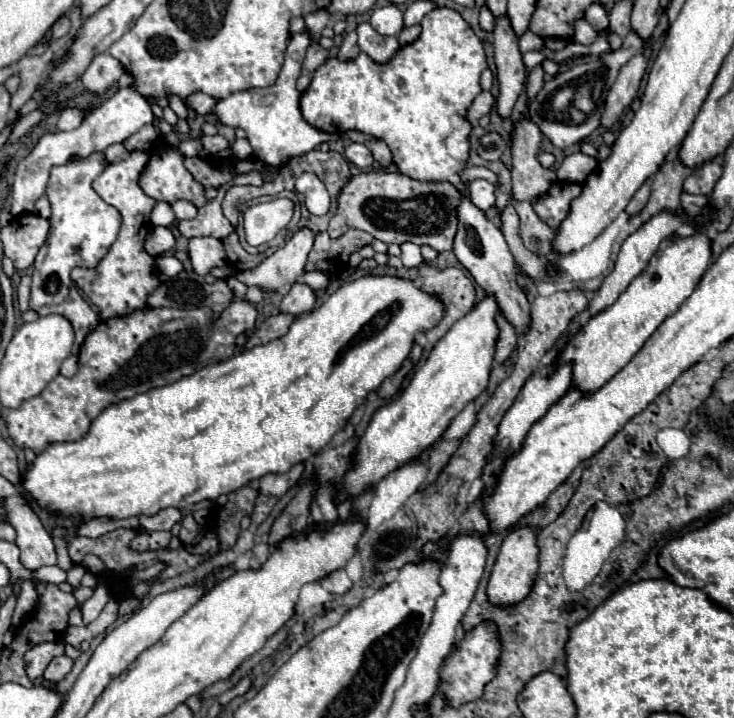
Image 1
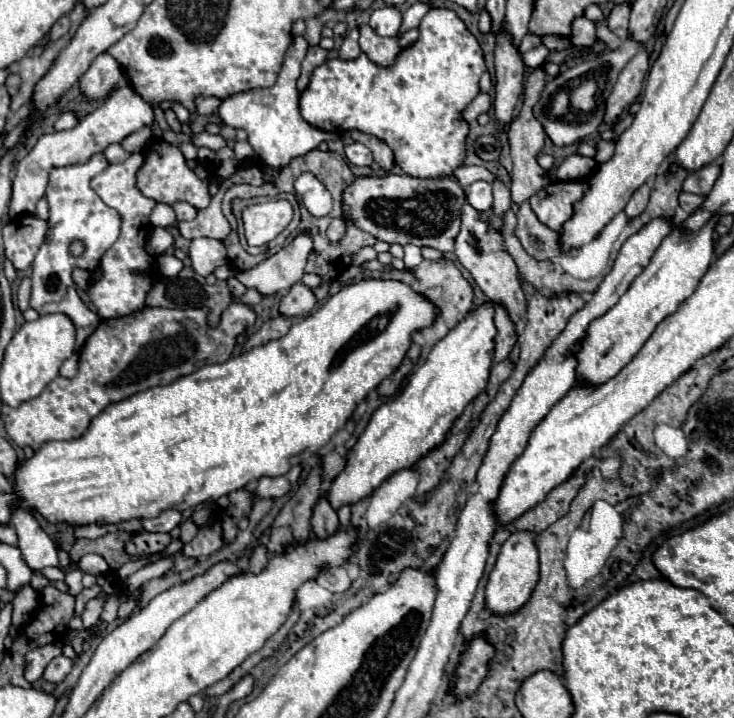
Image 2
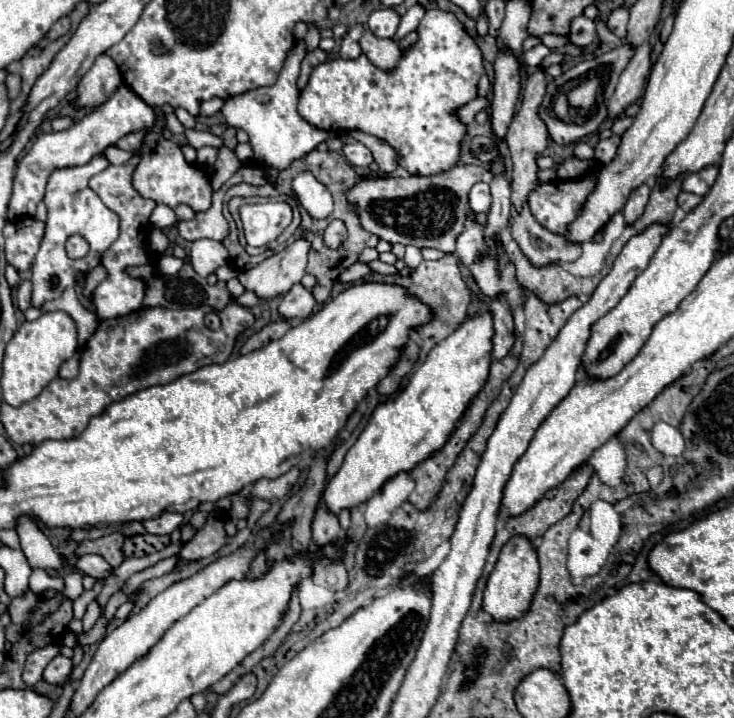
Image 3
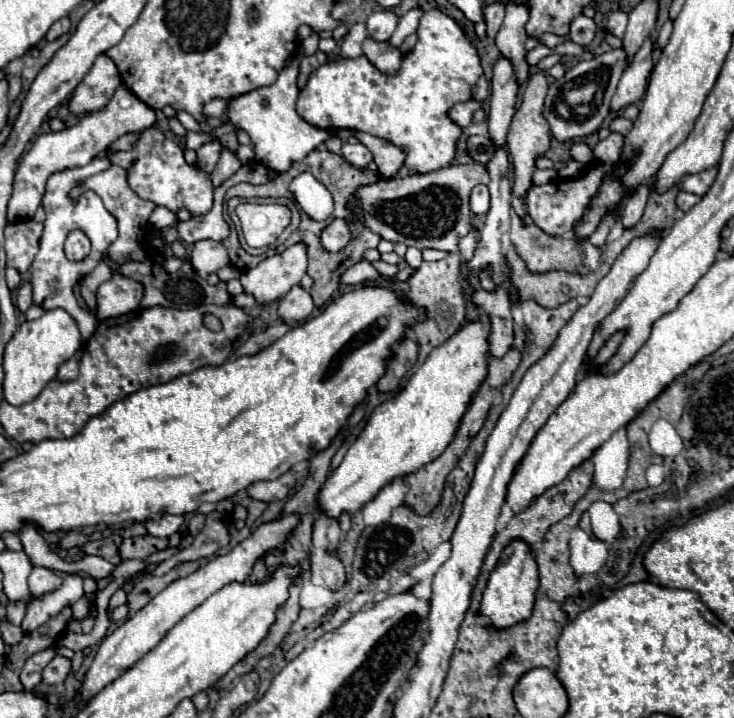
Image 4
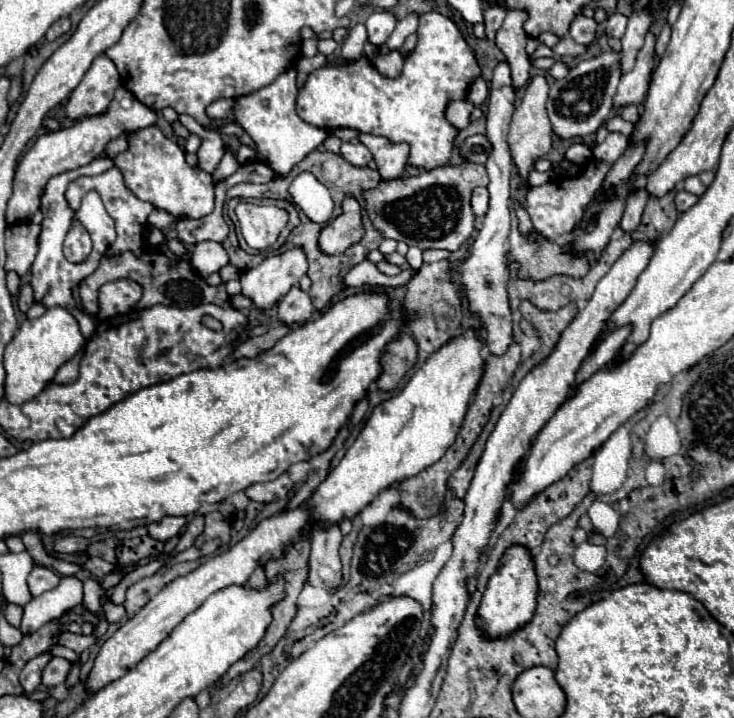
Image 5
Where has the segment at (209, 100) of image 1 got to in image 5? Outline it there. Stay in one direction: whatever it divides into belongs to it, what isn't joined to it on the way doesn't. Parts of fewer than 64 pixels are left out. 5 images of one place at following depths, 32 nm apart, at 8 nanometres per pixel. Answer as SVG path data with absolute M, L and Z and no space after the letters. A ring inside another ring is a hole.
M226 98L226 100L216 100L208 106L208 116L210 118L216 118L216 120L226 120L226 118L232 118L232 110L234 110L234 104L236 100L232 98Z

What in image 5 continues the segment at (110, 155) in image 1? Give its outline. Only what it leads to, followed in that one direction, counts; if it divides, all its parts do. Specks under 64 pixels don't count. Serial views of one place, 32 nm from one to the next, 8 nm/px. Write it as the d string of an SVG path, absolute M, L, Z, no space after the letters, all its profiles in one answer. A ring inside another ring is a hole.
M146 126L142 130L126 132L128 150L115 159L120 167L126 188L140 200L154 204L154 208L166 210L174 220L198 220L214 208L214 182L212 176L200 168L192 168L184 160L182 148L166 138L158 126Z

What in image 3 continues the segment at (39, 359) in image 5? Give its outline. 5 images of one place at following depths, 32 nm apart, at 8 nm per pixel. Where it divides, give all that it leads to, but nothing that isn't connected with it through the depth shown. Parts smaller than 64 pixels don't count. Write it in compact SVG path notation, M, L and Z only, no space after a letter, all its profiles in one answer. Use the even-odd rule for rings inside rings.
M44 312L34 322L24 322L4 352L2 368L2 396L10 406L20 406L34 400L50 380L58 376L58 368L66 362L78 348L78 332L74 320L66 312Z

